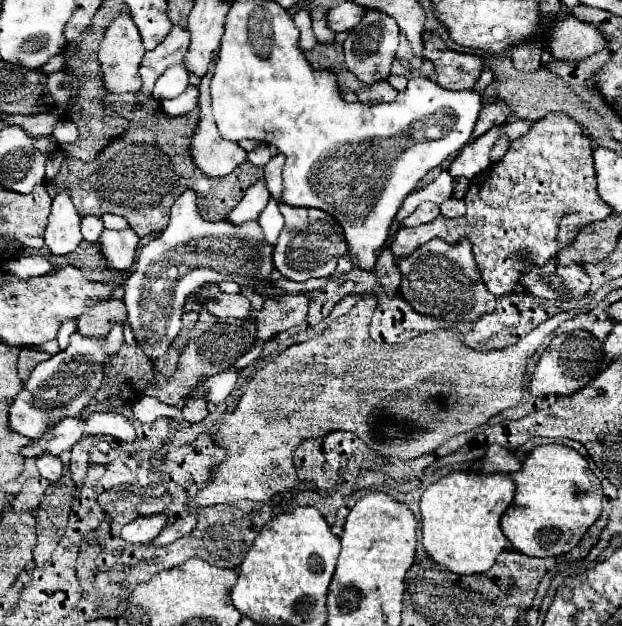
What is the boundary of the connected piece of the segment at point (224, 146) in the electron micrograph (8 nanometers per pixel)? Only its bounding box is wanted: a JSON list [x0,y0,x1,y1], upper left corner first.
[190,57,246,178]

